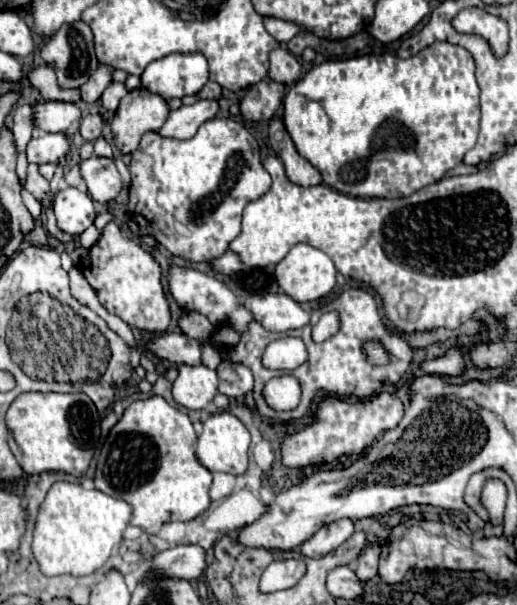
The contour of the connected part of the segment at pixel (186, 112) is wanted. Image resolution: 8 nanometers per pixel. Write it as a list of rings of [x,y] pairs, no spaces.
[[[196,100],[192,106],[182,106],[178,110],[172,110],[166,124],[158,130],[164,138],[176,138],[186,140],[192,138],[200,124],[206,120],[212,120],[218,112],[216,100]]]

